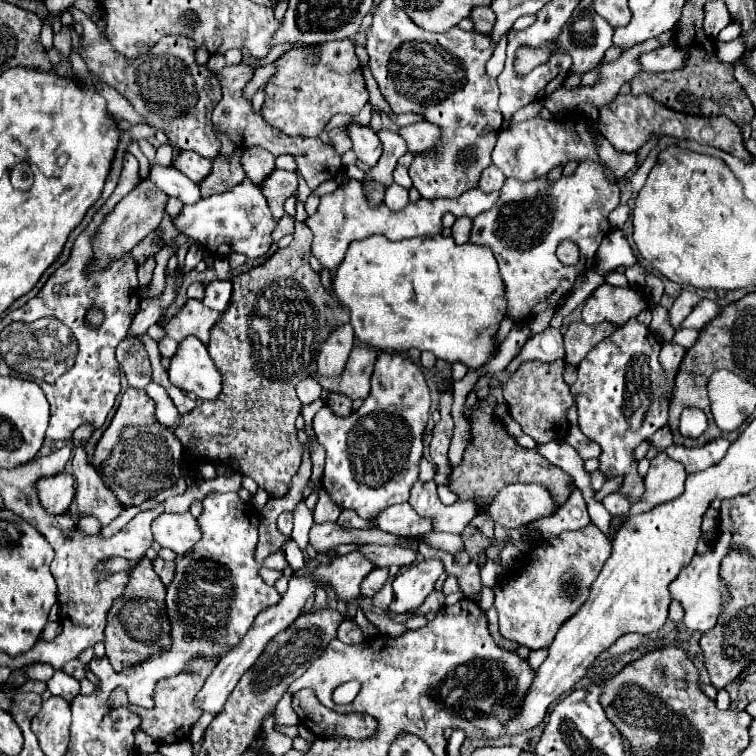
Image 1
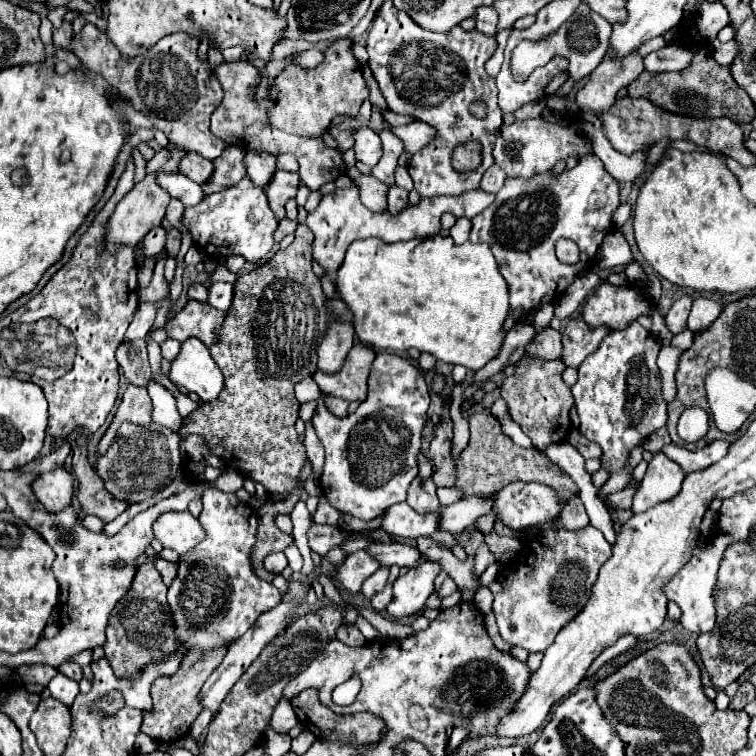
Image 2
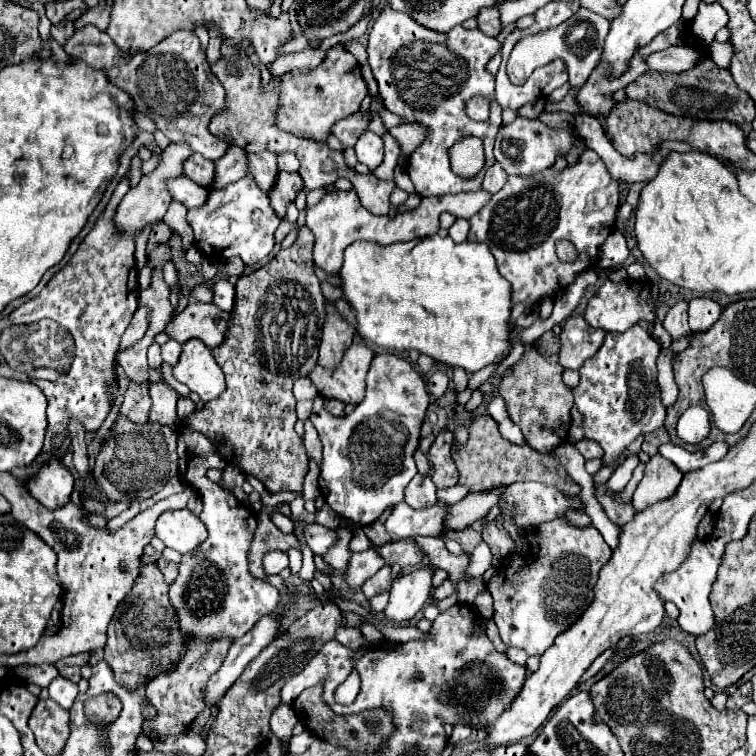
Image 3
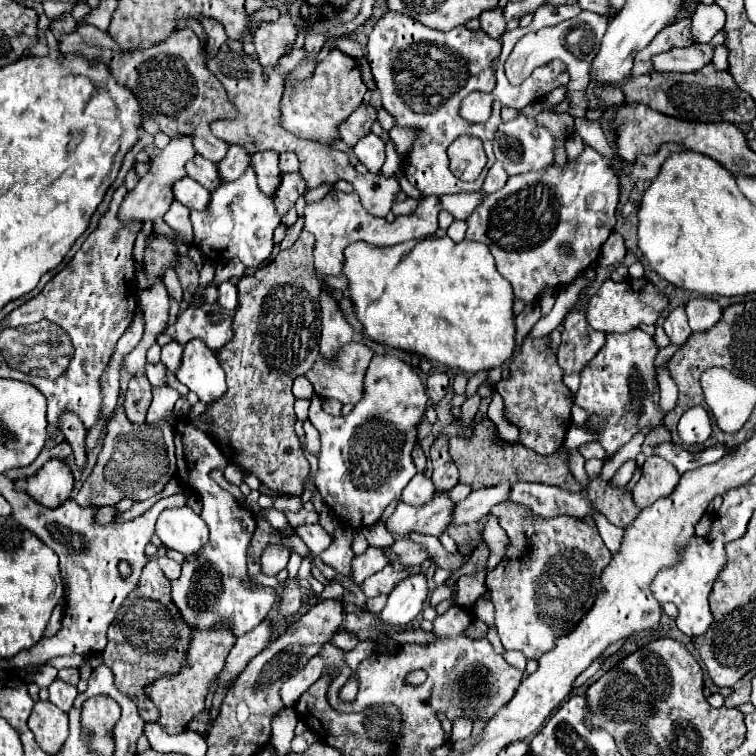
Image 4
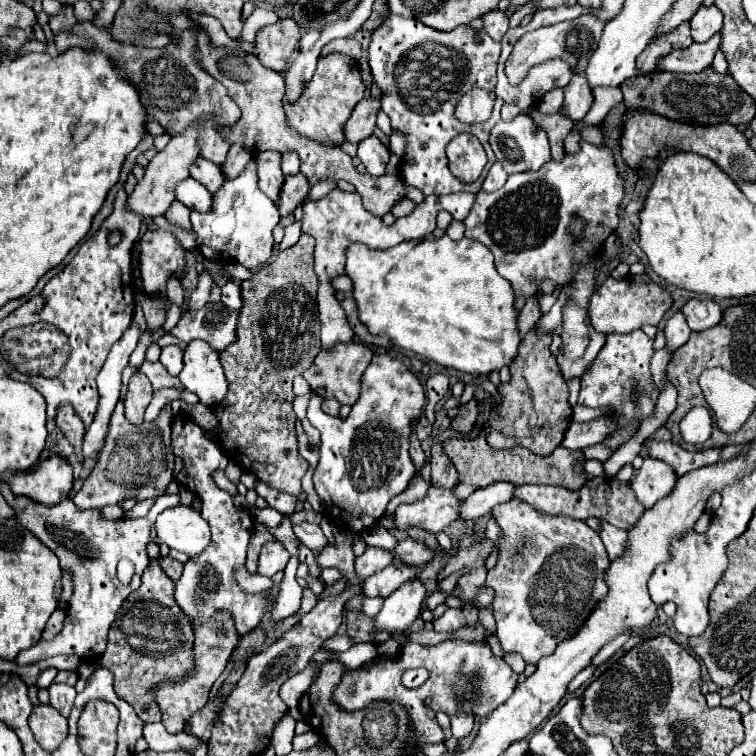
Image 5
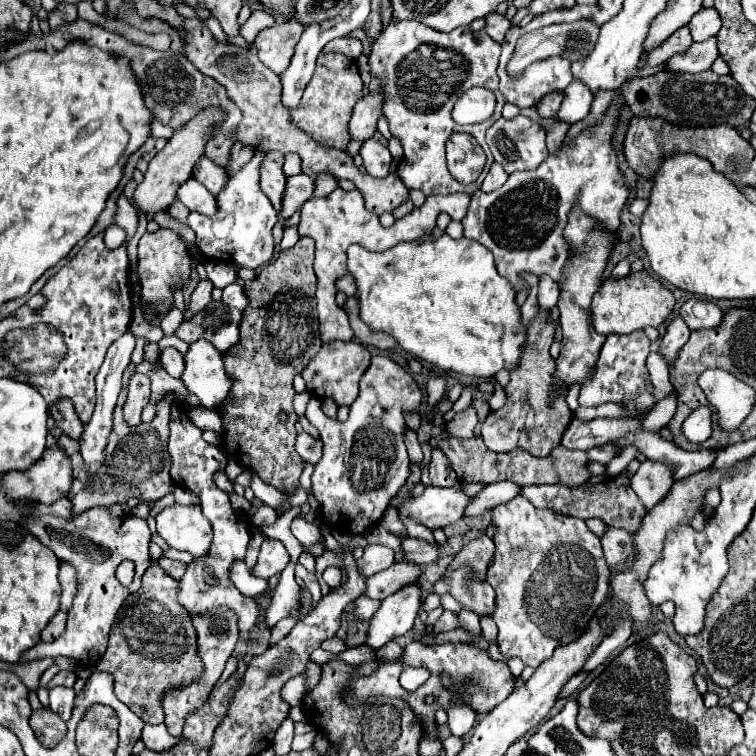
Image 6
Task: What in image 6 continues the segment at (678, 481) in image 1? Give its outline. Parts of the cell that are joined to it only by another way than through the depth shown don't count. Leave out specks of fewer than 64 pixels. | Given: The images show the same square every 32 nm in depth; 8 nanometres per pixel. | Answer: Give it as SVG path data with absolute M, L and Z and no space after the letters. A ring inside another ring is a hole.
M644 460L640 470L630 478L632 490L646 508L652 508L656 502L660 502L670 492L672 484L672 470L666 464L654 460Z

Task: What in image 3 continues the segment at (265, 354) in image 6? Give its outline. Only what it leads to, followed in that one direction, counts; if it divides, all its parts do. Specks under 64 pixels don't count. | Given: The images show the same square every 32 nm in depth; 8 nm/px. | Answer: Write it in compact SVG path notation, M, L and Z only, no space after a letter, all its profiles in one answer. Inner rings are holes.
M308 226L298 228L296 242L280 250L266 266L252 274L242 274L236 282L236 304L228 320L224 342L212 348L212 356L226 374L226 390L212 402L206 402L202 410L192 412L186 418L186 428L204 434L216 452L240 468L246 476L258 478L268 492L302 492L302 482L308 472L308 456L300 436L294 432L296 424L296 398L292 384L298 378L308 376L318 362L318 344L322 340L322 328L326 320L326 298L320 290L320 280L314 274L312 260L314 236Z

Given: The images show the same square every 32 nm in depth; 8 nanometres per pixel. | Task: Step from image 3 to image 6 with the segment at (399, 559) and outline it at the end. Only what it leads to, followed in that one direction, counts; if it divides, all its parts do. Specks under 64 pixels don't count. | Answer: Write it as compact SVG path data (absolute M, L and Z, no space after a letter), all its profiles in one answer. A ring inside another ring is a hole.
M404 538L402 546L400 546L404 560L414 562L418 566L426 566L432 564L438 556L438 546L432 546L424 540L416 540L416 538Z

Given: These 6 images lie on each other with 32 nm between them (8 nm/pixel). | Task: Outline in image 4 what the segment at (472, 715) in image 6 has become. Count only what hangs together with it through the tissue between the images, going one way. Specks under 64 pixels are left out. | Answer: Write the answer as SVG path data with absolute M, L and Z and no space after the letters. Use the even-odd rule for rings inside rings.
M460 718L460 720L456 720L456 722L452 724L452 736L450 736L450 742L458 742L458 740L462 740L462 738L468 738L470 732L472 732L470 720Z

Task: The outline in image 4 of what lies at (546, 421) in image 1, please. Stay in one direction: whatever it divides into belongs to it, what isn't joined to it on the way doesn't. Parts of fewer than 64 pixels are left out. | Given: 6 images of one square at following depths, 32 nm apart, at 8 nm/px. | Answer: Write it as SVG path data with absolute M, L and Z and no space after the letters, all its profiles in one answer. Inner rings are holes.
M526 338L520 356L510 366L510 378L500 380L496 392L504 398L506 418L520 428L520 444L538 454L554 454L566 438L572 424L572 392L562 382L562 368L556 364L554 352L548 348L546 338Z

